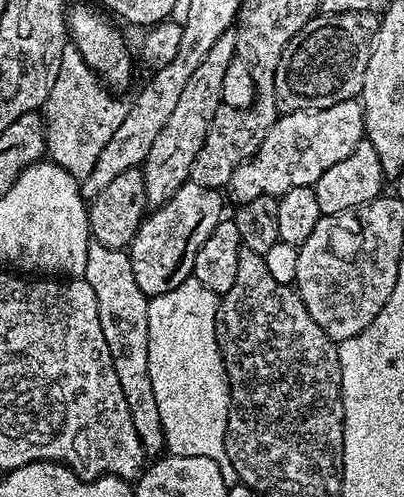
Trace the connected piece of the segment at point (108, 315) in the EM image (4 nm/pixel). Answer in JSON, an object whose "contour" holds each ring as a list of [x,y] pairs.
{"contour":[[[91,240],[84,280],[90,284],[92,291],[96,291],[100,327],[112,355],[112,367],[116,367],[116,379],[120,379],[124,399],[128,399],[128,411],[136,426],[136,435],[140,435],[140,443],[148,455],[161,454],[166,449],[164,427],[160,423],[160,411],[156,407],[156,395],[152,391],[152,375],[148,375],[148,298],[144,291],[140,291],[140,287],[136,287],[136,275],[132,271],[129,252],[126,249],[104,247],[99,241]]]}

